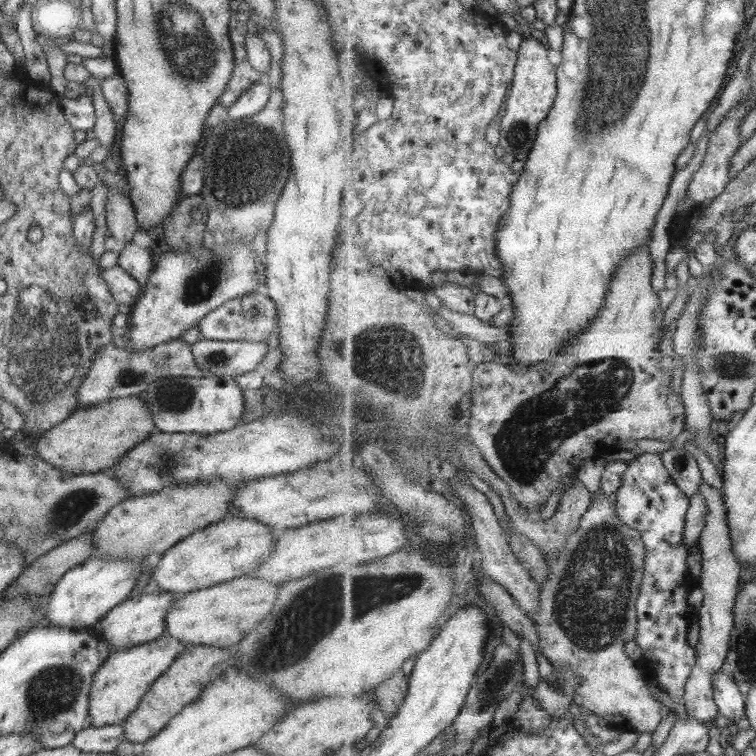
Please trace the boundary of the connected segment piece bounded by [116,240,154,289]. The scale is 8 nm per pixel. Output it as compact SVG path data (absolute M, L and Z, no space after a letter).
M133 241L126 242L119 251L116 265L120 266L127 275L139 284L142 289L152 272L154 264L152 248L143 248L135 245Z

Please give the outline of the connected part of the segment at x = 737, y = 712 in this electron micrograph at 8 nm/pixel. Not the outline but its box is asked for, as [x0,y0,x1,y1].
[714,669,746,724]

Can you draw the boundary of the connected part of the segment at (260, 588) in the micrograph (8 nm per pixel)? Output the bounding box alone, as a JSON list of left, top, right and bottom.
[163,575,279,649]

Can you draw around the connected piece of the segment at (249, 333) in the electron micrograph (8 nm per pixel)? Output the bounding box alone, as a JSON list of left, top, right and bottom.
[197,293,276,342]

